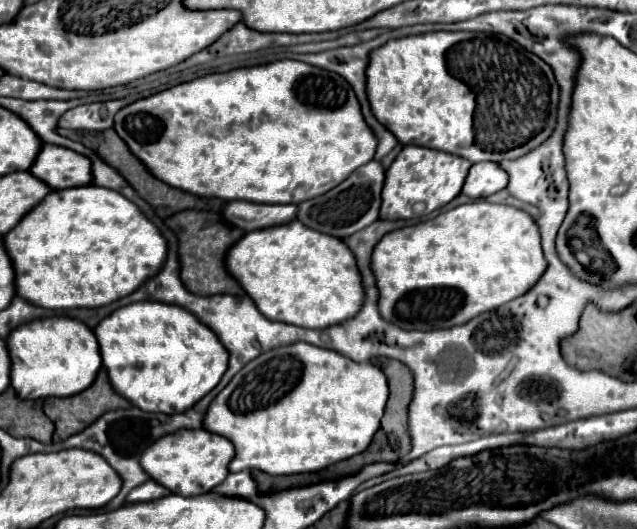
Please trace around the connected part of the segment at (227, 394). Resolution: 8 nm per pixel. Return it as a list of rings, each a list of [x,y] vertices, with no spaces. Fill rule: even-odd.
[[[292,343],[264,351],[254,361],[246,363],[214,397],[204,415],[202,427],[232,441],[236,455],[230,461],[230,473],[244,469],[258,469],[268,475],[314,473],[338,461],[350,459],[370,445],[380,427],[386,399],[386,377],[372,363],[356,363],[338,351],[308,343]]]

